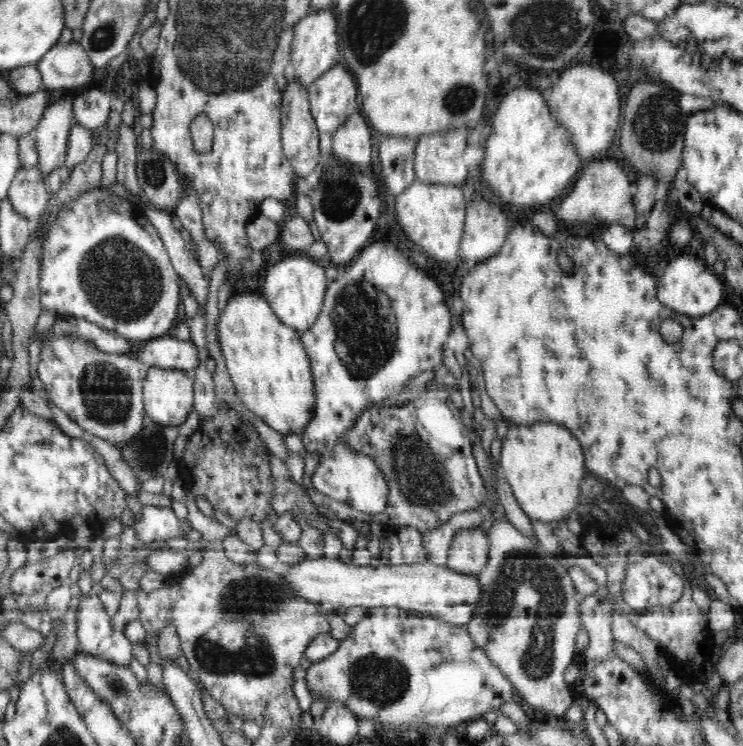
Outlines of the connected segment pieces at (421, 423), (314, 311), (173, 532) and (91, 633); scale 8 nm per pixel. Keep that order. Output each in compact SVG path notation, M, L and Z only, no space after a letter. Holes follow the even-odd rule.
M429 383L429 387L426 387L424 391L421 391L420 394L412 400L412 402L406 403L402 407L382 407L376 405L371 406L369 409L362 412L360 418L356 420L353 430L347 435L346 441L355 452L362 452L363 454L370 456L376 462L379 470L387 479L388 487L390 487L388 505L382 513L378 514L378 517L375 517L376 522L385 523L388 529L392 527L403 527L404 525L410 525L418 529L420 533L424 534L425 532L428 532L429 530L436 528L438 525L450 520L450 518L456 514L460 514L462 512L472 512L472 510L476 510L478 506L482 506L482 504L484 504L487 500L487 490L486 487L484 487L485 483L479 474L475 458L473 457L472 442L469 437L470 433L467 428L464 428L462 420L459 418L459 411L452 406L448 392L444 390L442 386L439 386L436 390L432 390L432 383ZM442 402L446 402L446 410L440 410Z
M298 252L282 257L267 269L262 293L278 319L302 333L317 321L328 283L325 264L312 259L307 252Z
M141 506L140 512L135 514L133 529L141 542L153 540L168 540L169 538L190 538L194 529L190 522L180 520L172 509L166 506Z
M84 594L77 611L78 651L114 664L128 666L132 662L132 642L123 631L115 630L105 613L99 595Z

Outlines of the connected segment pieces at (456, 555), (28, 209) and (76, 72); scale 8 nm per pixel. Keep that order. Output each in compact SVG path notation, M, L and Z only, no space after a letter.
M482 527L461 530L452 539L447 567L459 574L479 576L489 557L488 535Z
M22 166L10 185L7 197L16 212L37 223L46 212L51 194L38 166Z
M79 42L56 43L37 62L46 89L73 90L92 80L94 66Z

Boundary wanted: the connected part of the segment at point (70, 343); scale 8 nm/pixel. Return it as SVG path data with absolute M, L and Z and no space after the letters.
M52 335L41 345L38 378L52 402L59 410L64 410L70 420L76 422L84 431L108 440L117 448L122 448L142 432L144 417L147 415L143 403L143 382L148 368L138 362L136 356L104 353L94 344L70 335Z

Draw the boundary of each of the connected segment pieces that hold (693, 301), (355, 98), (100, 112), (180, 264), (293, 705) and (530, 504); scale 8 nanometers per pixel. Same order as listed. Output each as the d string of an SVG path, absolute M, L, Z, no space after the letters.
M682 251L674 260L662 267L662 273L656 282L656 295L662 301L662 305L678 313L680 318L710 314L725 301L722 300L722 294L724 290L722 290L722 281L718 279L718 275L714 275L702 258L688 255L686 251Z
M342 61L336 63L328 71L318 76L314 84L309 88L310 111L316 121L318 132L333 132L346 122L351 112L361 109L357 81L355 76L350 72Z
M90 87L86 92L73 96L72 100L74 109L72 124L80 123L92 131L92 134L107 124L112 102L108 92L99 87Z
M147 205L142 213L146 220L151 222L158 231L174 270L189 286L191 294L196 297L199 304L206 302L208 290L210 290L210 285L208 285L209 276L202 271L200 263L190 255L186 240L182 238L182 234L172 223L170 212L161 211Z
M204 549L202 562L181 574L180 578L171 580L168 586L150 592L137 592L138 616L145 628L146 638L158 636L166 624L174 626L190 673L227 712L232 712L242 721L255 721L261 728L278 724L298 730L302 727L303 712L292 690L294 670L300 667L303 653L316 635L329 632L328 618L332 613L326 605L302 599L290 589L285 576L276 574L270 568L262 568L257 562L236 565L228 559L226 551Z
M539 422L531 425L516 425L511 423L506 440L502 441L502 454L500 454L501 469L506 481L512 487L514 497L520 504L522 511L530 520L550 523L553 520L565 521L568 514L576 509L578 504L581 480L588 474L585 466L582 446L562 425L550 422Z

